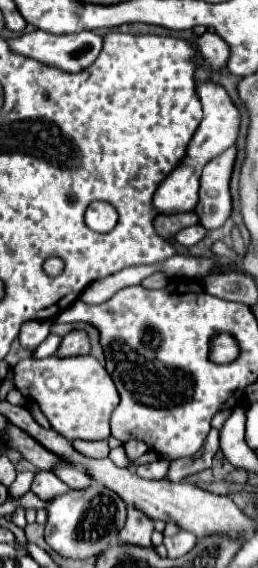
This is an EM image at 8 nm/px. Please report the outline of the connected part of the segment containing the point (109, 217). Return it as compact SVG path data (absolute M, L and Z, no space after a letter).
M94 201L88 205L84 221L92 231L112 231L118 221L118 213L106 201Z

